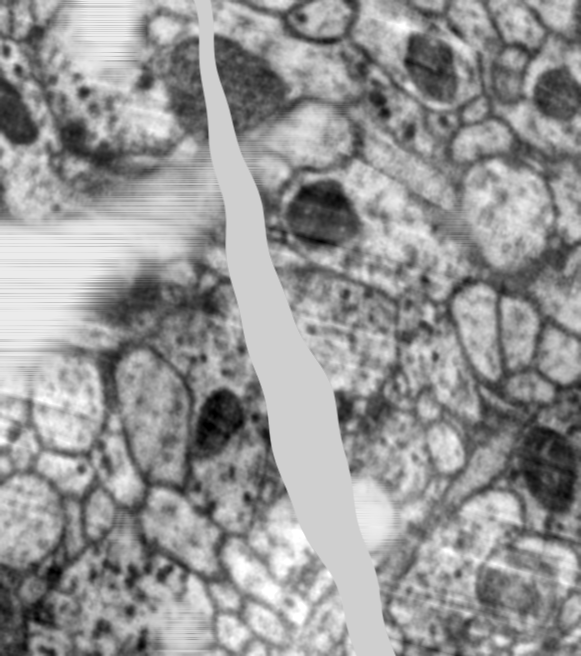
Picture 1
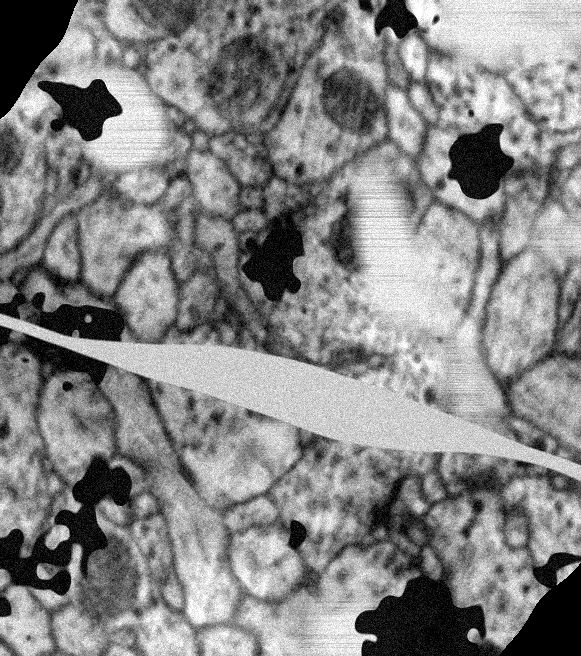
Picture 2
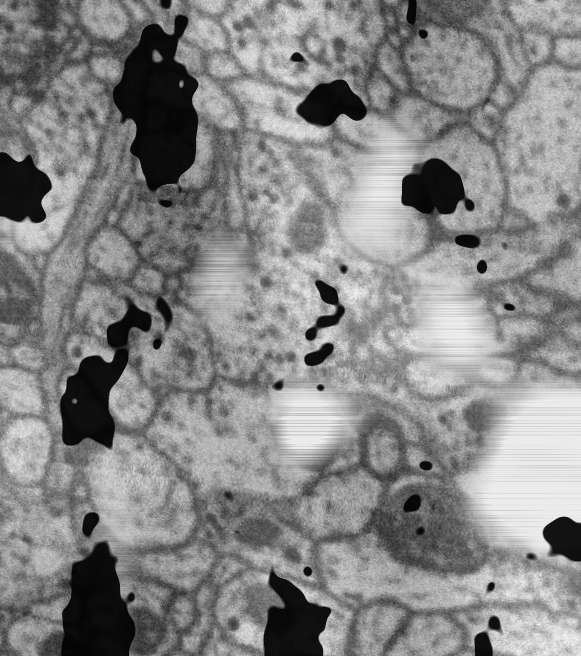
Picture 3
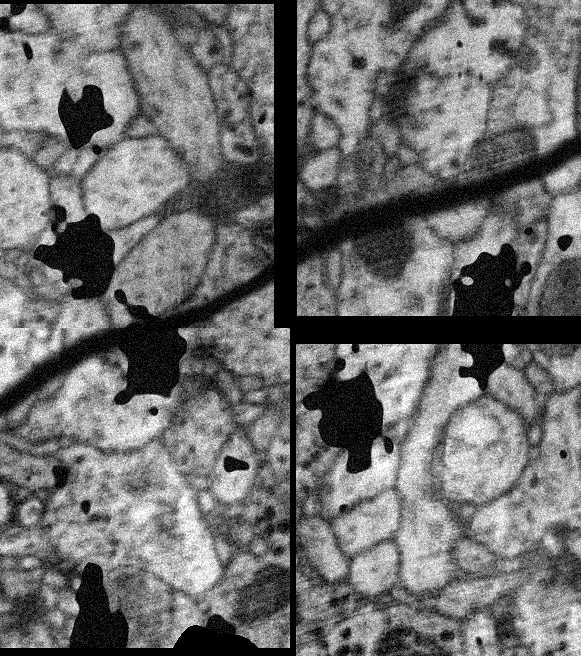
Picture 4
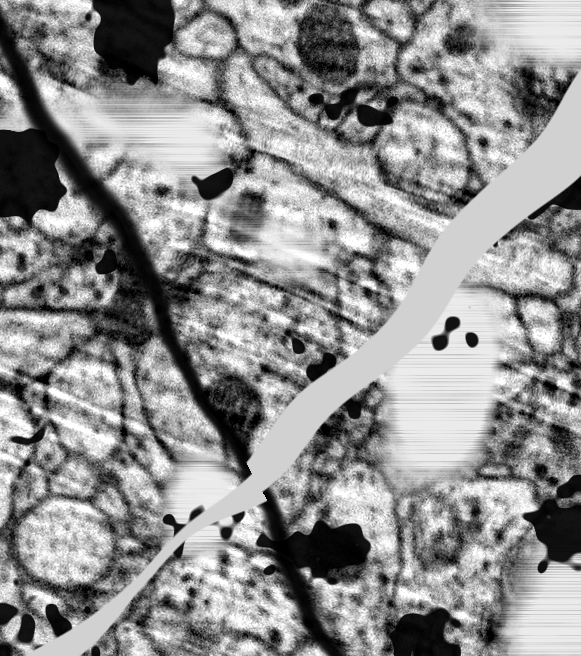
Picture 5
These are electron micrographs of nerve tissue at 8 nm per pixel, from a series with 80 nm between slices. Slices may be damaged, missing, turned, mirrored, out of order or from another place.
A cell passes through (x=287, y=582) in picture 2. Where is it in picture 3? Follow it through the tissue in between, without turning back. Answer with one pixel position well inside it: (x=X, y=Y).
(x=343, y=505)

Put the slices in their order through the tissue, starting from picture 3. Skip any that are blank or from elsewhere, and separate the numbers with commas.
3, 1, 4, 5, 2

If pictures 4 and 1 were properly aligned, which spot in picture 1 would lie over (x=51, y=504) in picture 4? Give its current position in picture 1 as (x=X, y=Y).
(x=395, y=619)

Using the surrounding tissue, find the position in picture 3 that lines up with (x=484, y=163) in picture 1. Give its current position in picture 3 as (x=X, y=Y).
(x=186, y=538)

